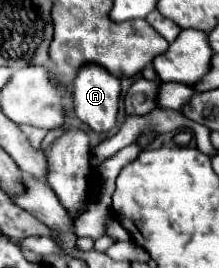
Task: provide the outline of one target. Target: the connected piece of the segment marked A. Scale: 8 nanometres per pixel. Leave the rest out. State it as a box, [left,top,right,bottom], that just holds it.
[73,64,121,132]

